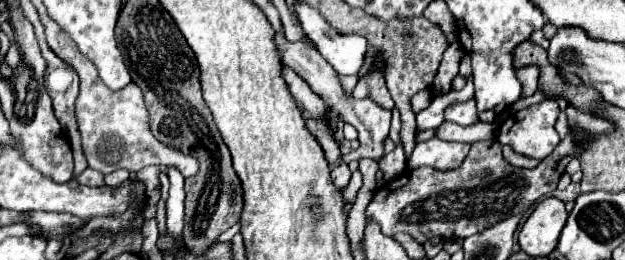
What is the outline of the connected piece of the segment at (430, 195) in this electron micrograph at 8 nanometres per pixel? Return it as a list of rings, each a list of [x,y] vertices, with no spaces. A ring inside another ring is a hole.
[[[571,132],[567,138],[549,154],[537,168],[525,170],[515,168],[505,162],[501,154],[499,142],[481,140],[471,144],[469,156],[455,170],[435,170],[429,166],[415,168],[405,172],[393,182],[387,182],[381,190],[375,190],[367,216],[373,218],[385,236],[393,236],[397,232],[411,234],[419,244],[433,236],[441,236],[445,240],[467,238],[483,228],[493,226],[497,220],[505,220],[511,214],[523,214],[535,200],[553,192],[557,188],[559,176],[565,172],[565,166],[571,158],[577,158],[579,146],[571,140]],[[485,168],[493,170],[487,178],[473,178],[477,172]]]

